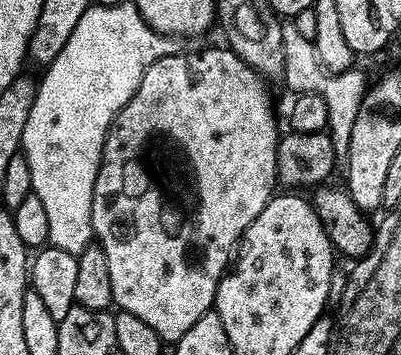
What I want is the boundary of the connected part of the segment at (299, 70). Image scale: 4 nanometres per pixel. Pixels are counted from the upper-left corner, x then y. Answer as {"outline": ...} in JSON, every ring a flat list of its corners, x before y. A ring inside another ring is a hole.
{"outline":[[291,22,282,23,283,30,283,62,285,63,285,75,283,84,290,88,290,93,314,92,319,94,327,102,327,129,331,142,335,146,335,154,338,158,344,158,349,153,351,142,351,130,355,127,355,117,359,114,361,103,367,91,367,79,357,66,330,70,323,66,320,54,315,50,313,41,303,38,299,30]]}

